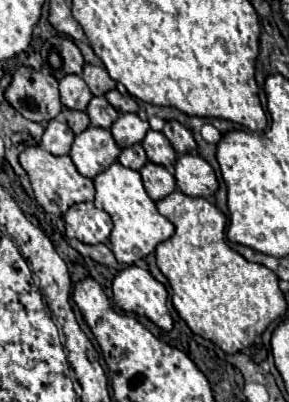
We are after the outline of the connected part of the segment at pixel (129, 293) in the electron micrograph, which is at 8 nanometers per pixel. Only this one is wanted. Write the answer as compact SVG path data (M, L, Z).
M129 265L113 279L113 301L125 313L145 315L159 329L169 331L173 319L167 309L167 289L151 277L147 269Z

